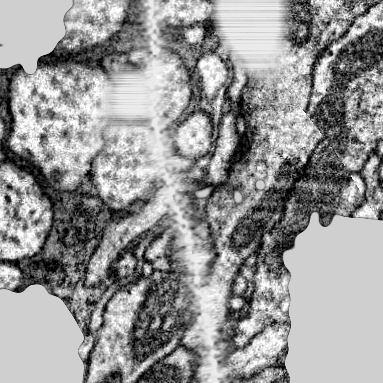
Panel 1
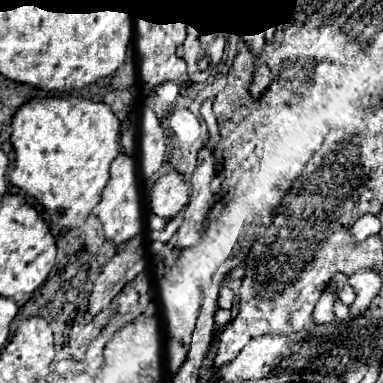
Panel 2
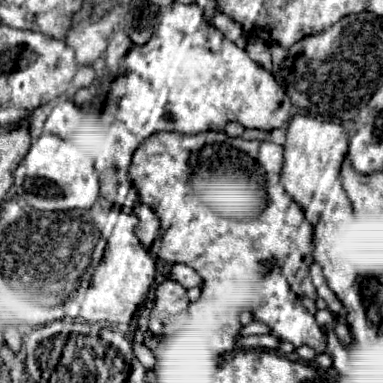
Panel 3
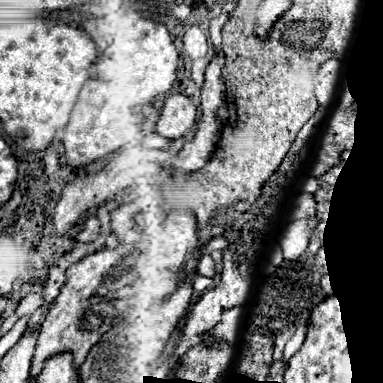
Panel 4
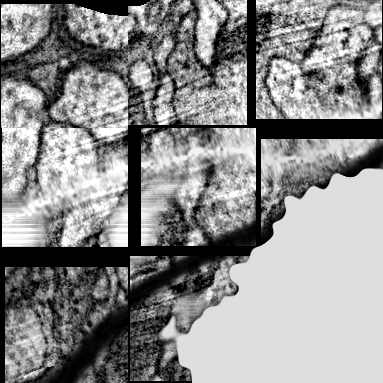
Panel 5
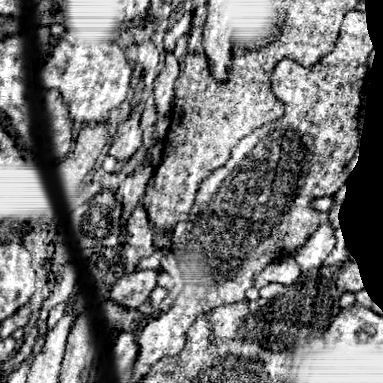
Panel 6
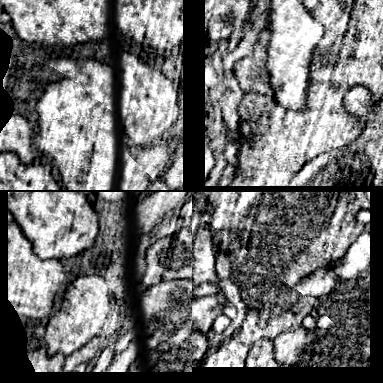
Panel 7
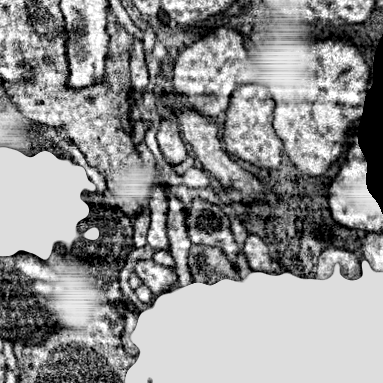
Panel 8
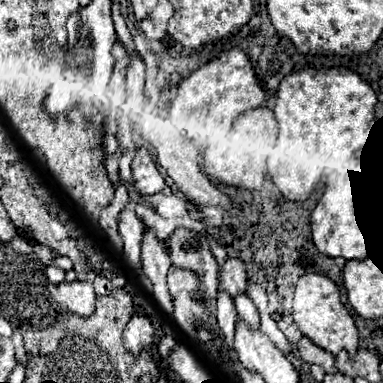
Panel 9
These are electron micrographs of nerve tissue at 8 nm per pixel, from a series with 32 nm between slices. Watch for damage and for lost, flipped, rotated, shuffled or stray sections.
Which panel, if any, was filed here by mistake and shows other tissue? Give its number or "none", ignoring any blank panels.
3

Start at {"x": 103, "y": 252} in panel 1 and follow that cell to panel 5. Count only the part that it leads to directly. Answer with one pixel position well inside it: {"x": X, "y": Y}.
{"x": 89, "y": 214}

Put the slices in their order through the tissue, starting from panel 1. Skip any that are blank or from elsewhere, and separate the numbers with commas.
1, 2, 4, 5, 6, 7, 8, 9

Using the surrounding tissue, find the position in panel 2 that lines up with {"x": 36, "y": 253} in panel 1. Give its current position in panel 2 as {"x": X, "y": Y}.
{"x": 35, "y": 286}

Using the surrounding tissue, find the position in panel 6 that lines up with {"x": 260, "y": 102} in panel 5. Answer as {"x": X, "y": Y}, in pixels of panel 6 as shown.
{"x": 259, "y": 97}

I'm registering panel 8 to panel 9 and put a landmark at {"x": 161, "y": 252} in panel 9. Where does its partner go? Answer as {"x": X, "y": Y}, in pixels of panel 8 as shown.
{"x": 184, "y": 229}

